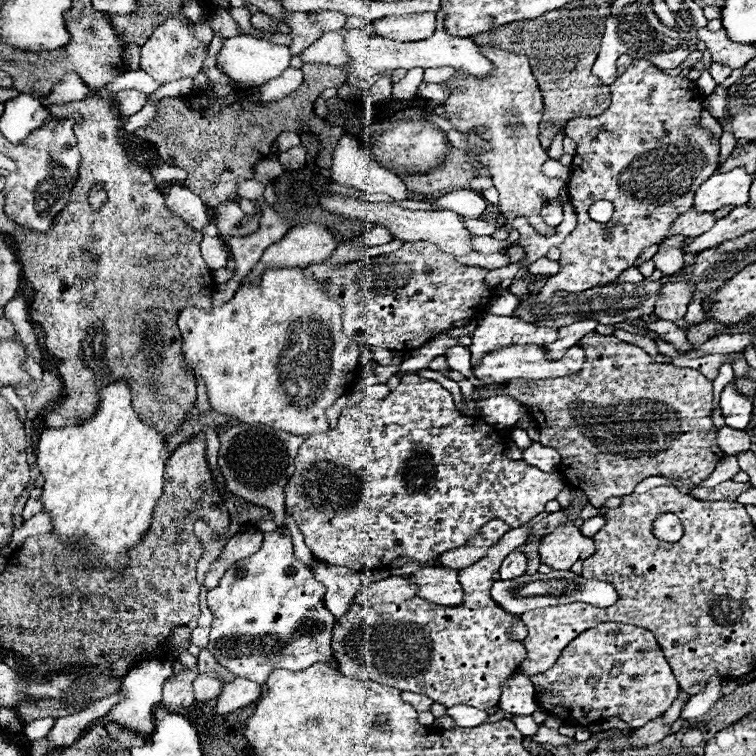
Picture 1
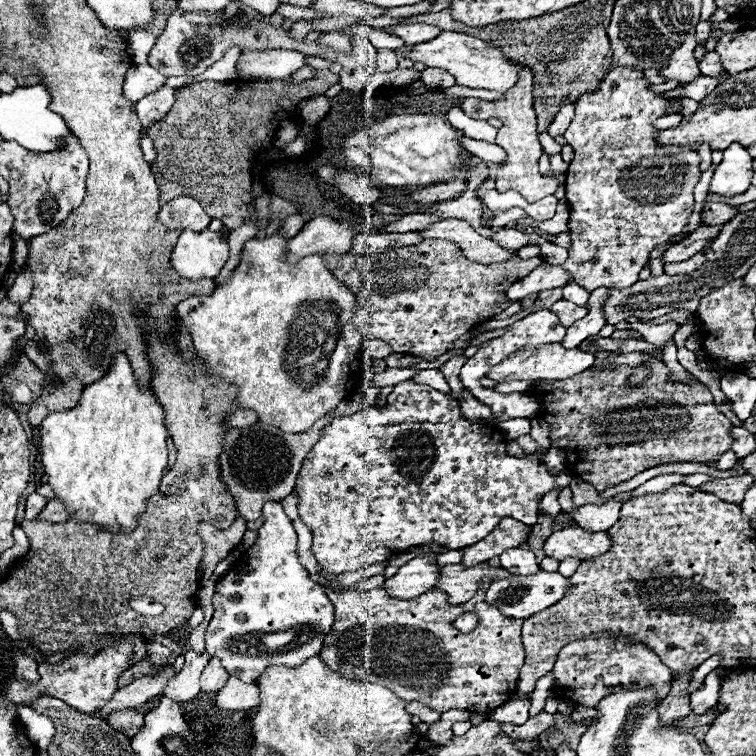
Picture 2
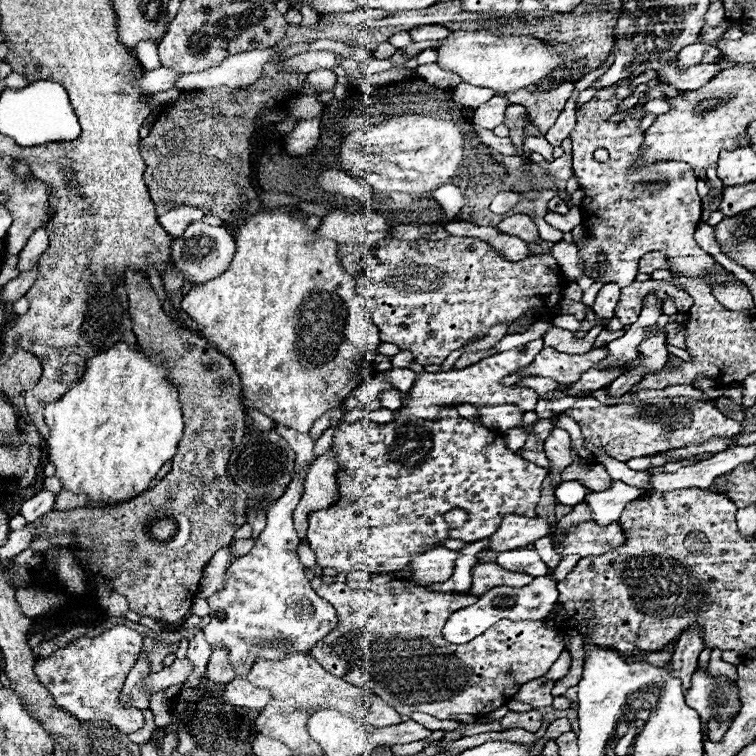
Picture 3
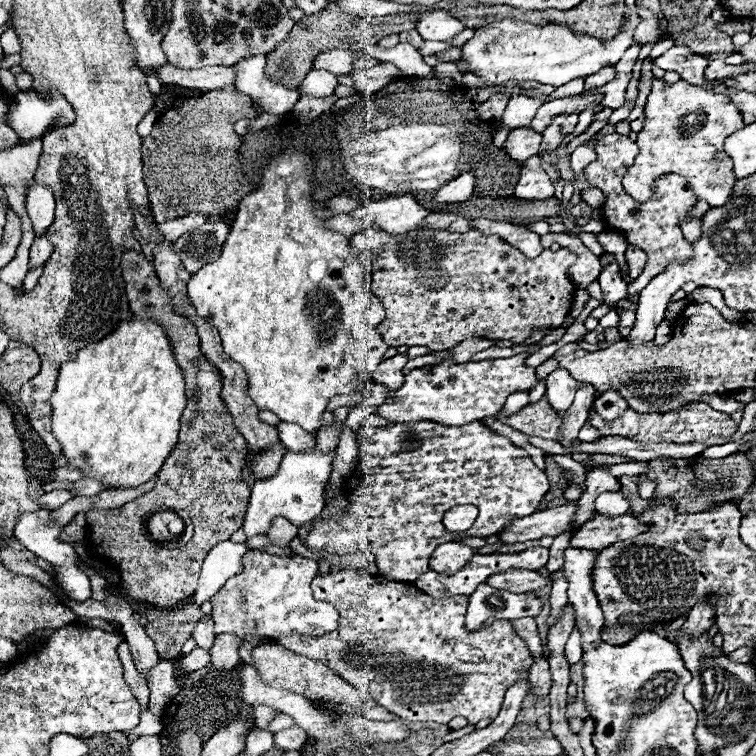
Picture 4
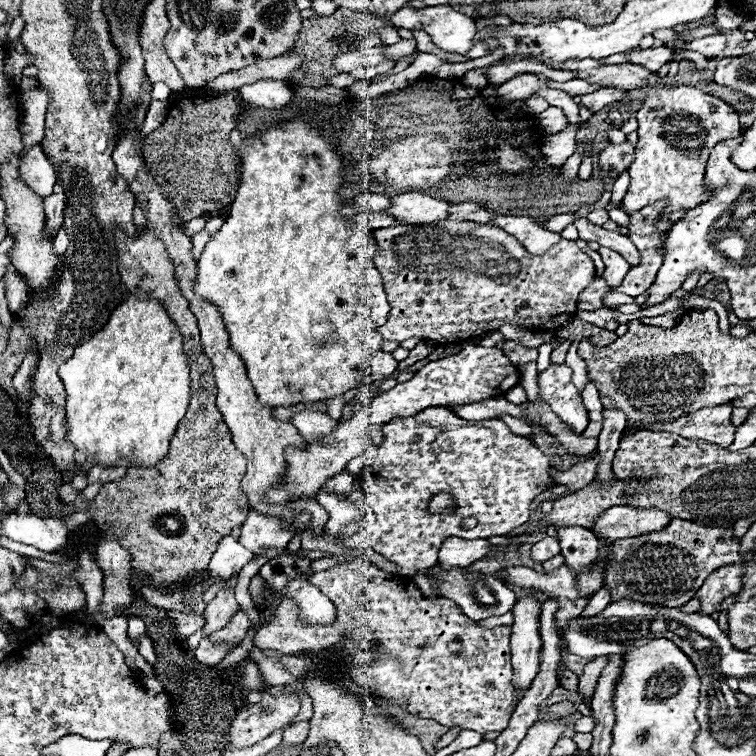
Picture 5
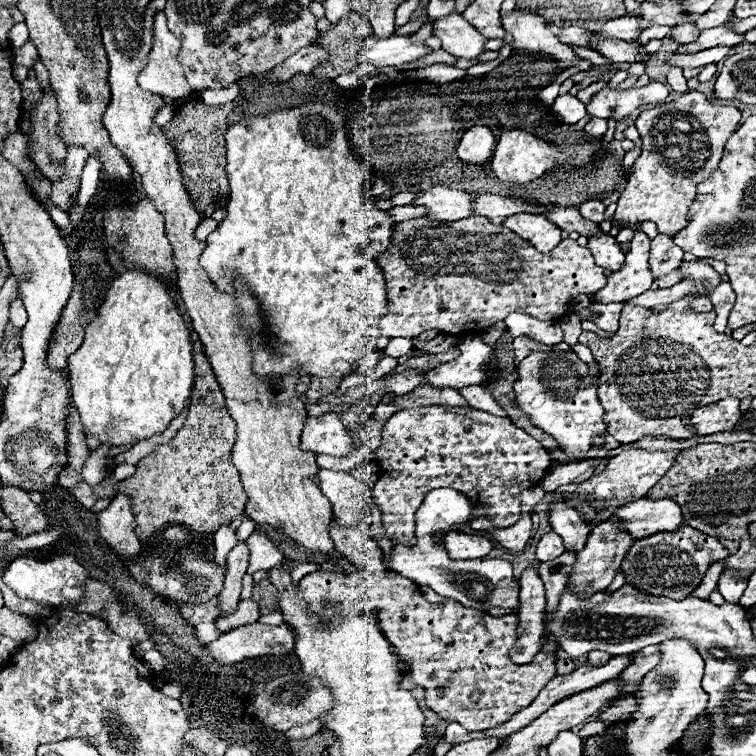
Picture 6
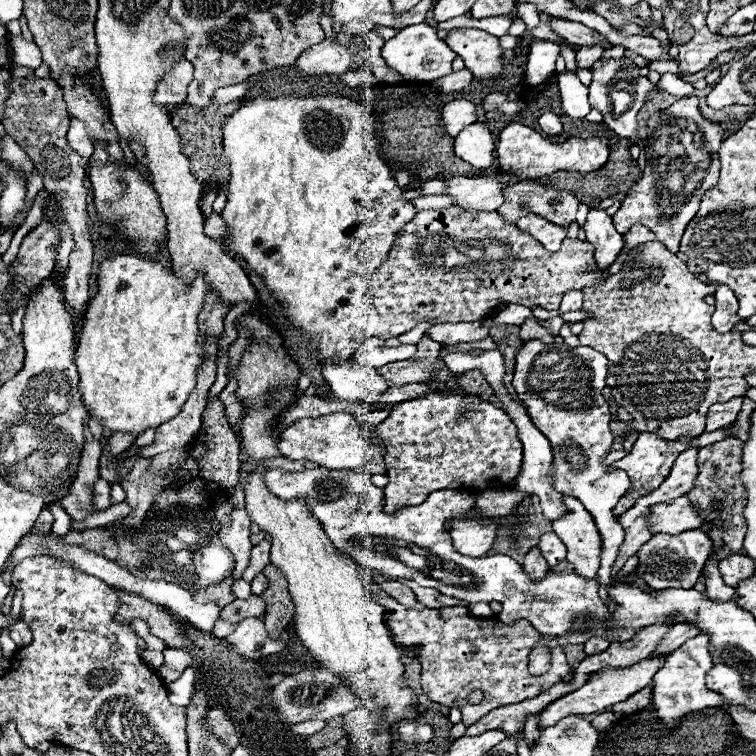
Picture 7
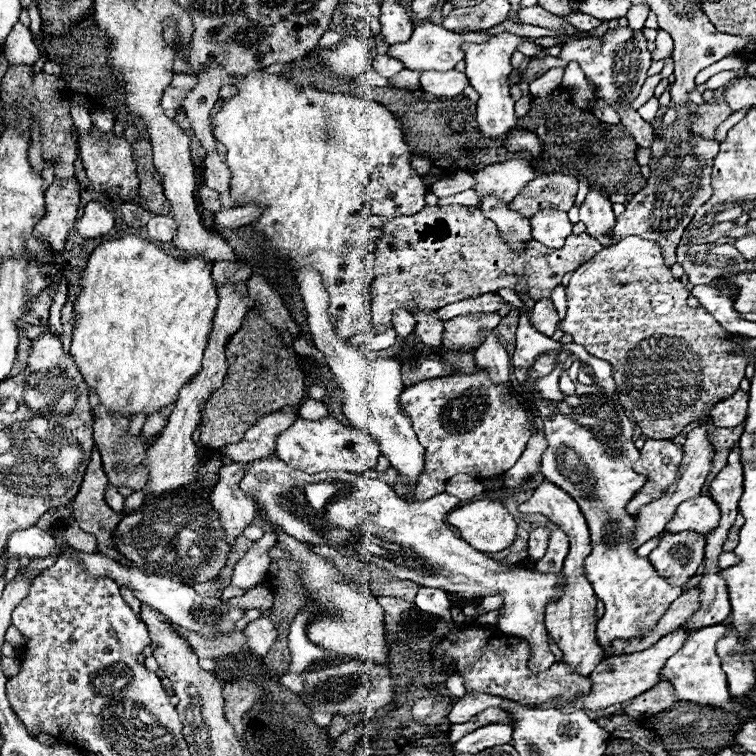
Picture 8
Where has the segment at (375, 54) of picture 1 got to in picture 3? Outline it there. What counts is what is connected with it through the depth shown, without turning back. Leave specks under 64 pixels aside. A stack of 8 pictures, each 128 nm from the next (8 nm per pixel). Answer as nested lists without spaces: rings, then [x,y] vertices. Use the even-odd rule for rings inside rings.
[[[486,30],[478,32],[452,32],[448,38],[434,46],[438,52],[438,66],[452,70],[462,78],[462,82],[472,86],[490,88],[496,92],[514,92],[526,88],[532,82],[546,78],[556,64],[562,62],[560,54],[552,46],[526,36],[494,36]]]

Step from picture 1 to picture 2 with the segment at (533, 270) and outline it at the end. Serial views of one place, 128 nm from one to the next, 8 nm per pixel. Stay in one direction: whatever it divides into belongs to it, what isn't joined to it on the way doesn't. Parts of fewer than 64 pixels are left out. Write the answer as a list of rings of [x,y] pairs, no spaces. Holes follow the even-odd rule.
[[[422,240],[420,244],[402,246],[384,254],[368,254],[368,256],[342,254],[336,262],[332,262],[332,256],[326,256],[326,264],[330,272],[354,292],[354,298],[356,298],[354,324],[362,336],[388,342],[392,352],[434,360],[442,356],[446,348],[454,340],[458,340],[464,332],[482,324],[484,320],[490,320],[492,306],[508,308],[512,300],[508,300],[506,288],[512,286],[516,280],[528,276],[536,266],[540,266],[540,256],[530,260],[512,256],[508,262],[478,264],[478,262],[466,260],[452,242]]]

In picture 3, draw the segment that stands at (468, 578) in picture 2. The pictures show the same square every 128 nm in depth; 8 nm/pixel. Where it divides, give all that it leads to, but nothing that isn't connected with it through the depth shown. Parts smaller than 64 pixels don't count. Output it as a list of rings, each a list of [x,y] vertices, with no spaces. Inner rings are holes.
[[[478,564],[476,568],[472,568],[472,586],[468,594],[480,596],[492,590],[492,586],[526,586],[528,582],[532,582],[532,576],[528,574],[510,572],[500,568],[498,564]]]

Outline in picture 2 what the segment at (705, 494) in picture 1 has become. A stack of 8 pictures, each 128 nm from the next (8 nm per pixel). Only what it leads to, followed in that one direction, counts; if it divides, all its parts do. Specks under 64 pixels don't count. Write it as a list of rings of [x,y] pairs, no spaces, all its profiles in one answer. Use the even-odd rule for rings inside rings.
[[[744,474],[744,476],[738,476],[738,478],[714,478],[712,482],[698,486],[698,488],[702,492],[716,494],[724,502],[742,504],[742,498],[744,498],[746,490],[752,488],[752,484],[754,484],[754,478],[750,474]]]

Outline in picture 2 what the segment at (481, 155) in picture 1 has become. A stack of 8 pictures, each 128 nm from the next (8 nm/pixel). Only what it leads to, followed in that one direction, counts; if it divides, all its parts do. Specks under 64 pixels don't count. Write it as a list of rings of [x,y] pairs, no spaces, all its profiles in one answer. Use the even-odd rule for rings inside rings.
[[[520,66],[520,78],[510,90],[504,92],[504,98],[500,100],[464,98],[460,102],[460,108],[472,118],[480,118],[480,120],[500,118],[502,120],[502,128],[498,130],[496,144],[506,150],[506,160],[500,164],[500,172],[496,176],[496,190],[498,192],[516,190],[528,202],[536,202],[536,200],[542,200],[544,196],[554,194],[562,184],[556,178],[544,178],[538,174],[538,158],[542,156],[542,146],[538,142],[538,132],[536,132],[536,114],[532,106],[532,100],[534,100],[532,84],[534,84],[534,72],[528,66]]]

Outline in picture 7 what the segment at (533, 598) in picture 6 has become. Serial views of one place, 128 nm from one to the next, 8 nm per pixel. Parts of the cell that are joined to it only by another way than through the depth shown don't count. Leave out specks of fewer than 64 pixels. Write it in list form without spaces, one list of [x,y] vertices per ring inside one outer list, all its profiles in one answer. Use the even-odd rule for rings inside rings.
[[[532,548],[532,552],[526,554],[526,558],[524,558],[524,570],[528,572],[530,580],[534,580],[534,582],[542,580],[548,574],[548,564],[540,556],[538,548]]]

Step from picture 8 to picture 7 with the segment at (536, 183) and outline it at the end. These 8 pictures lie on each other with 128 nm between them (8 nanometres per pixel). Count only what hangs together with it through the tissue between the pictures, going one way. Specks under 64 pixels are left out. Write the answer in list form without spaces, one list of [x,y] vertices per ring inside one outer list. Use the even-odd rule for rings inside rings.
[[[518,182],[504,190],[504,206],[498,208],[498,214],[506,222],[516,222],[524,214],[534,212],[568,230],[576,220],[578,204],[580,202],[566,190]]]

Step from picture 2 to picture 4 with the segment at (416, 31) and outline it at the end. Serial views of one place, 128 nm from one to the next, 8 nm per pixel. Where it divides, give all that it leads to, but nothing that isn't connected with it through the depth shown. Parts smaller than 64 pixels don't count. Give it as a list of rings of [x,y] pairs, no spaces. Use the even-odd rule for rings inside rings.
[[[444,10],[426,12],[420,16],[416,24],[416,31],[424,40],[438,40],[438,42],[448,42],[462,30],[464,30],[462,22]]]

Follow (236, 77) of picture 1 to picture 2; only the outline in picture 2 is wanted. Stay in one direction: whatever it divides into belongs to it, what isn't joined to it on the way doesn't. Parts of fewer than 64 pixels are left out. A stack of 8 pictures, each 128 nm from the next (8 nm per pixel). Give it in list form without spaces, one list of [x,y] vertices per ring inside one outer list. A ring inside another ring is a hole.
[[[242,50],[236,70],[258,82],[286,80],[292,72],[306,66],[304,54],[296,50]]]

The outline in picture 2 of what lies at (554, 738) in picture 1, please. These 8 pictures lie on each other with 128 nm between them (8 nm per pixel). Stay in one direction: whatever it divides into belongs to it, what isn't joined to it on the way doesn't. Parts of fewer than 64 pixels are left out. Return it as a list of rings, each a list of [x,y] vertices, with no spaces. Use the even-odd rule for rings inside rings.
[[[540,712],[538,716],[532,716],[528,718],[526,724],[522,726],[516,726],[516,724],[502,724],[504,732],[510,736],[510,738],[516,738],[516,740],[538,740],[538,736],[548,730],[552,726],[552,714],[548,712]]]

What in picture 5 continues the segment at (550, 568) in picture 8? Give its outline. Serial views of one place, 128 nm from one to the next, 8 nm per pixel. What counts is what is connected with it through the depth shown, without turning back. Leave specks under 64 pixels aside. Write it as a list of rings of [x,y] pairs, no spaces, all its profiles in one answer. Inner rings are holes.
[[[544,538],[540,542],[536,542],[530,550],[530,556],[534,562],[546,562],[548,558],[560,554],[560,548],[558,548],[558,540],[556,538]]]

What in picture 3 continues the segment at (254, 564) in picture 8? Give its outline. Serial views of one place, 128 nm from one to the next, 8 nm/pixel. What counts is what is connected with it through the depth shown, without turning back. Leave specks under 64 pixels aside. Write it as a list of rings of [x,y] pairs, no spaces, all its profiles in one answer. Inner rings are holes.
[[[542,338],[526,342],[514,350],[498,352],[488,358],[482,358],[476,364],[470,364],[462,370],[450,370],[450,372],[420,372],[412,390],[410,390],[410,402],[406,408],[400,410],[400,414],[412,414],[418,418],[436,418],[444,406],[456,406],[458,402],[466,402],[472,406],[500,406],[500,404],[514,404],[522,414],[534,412],[538,394],[530,388],[512,388],[502,386],[500,380],[514,372],[520,366],[528,366],[528,362],[534,360],[534,356],[544,348]]]

